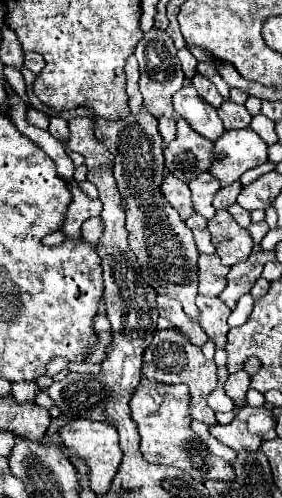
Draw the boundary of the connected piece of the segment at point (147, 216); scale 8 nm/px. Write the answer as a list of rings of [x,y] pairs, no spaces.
[[[142,108],[138,114],[130,114],[128,118],[122,118],[118,122],[110,122],[110,120],[102,120],[100,117],[94,119],[94,134],[96,140],[102,142],[114,156],[114,178],[116,184],[120,188],[120,192],[124,194],[126,202],[128,202],[128,210],[126,210],[126,230],[130,232],[128,236],[128,246],[130,250],[136,254],[136,260],[140,264],[140,274],[144,278],[144,282],[154,288],[156,294],[166,294],[176,298],[184,312],[190,318],[198,316],[198,308],[196,308],[196,294],[198,294],[198,250],[192,238],[192,230],[184,224],[184,220],[178,216],[178,212],[174,208],[170,208],[168,202],[162,202],[162,194],[158,190],[158,186],[162,184],[164,178],[164,154],[162,154],[162,136],[158,132],[158,120],[152,118],[150,112],[146,112],[146,108]]]

